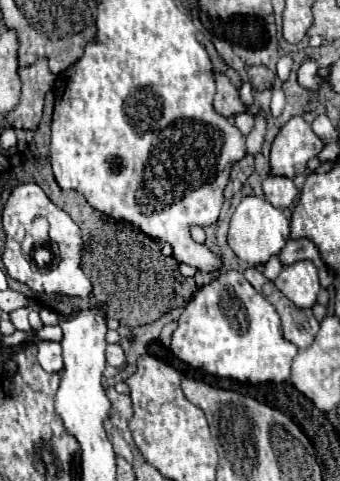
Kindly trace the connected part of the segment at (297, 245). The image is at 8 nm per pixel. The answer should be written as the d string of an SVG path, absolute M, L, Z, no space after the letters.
M289 239L279 253L281 265L291 265L291 263L303 261L303 259L311 259L317 269L323 269L323 261L319 257L319 251L309 239L299 239L299 241Z

